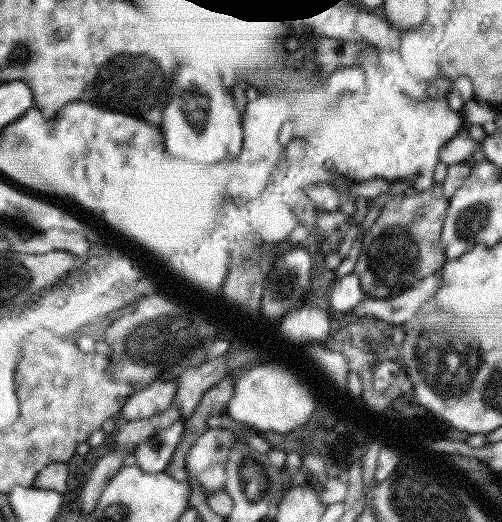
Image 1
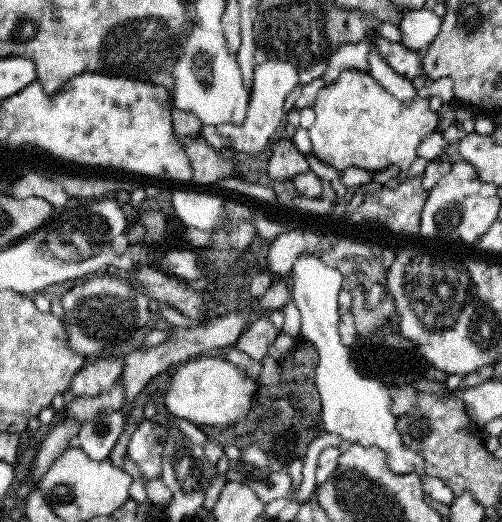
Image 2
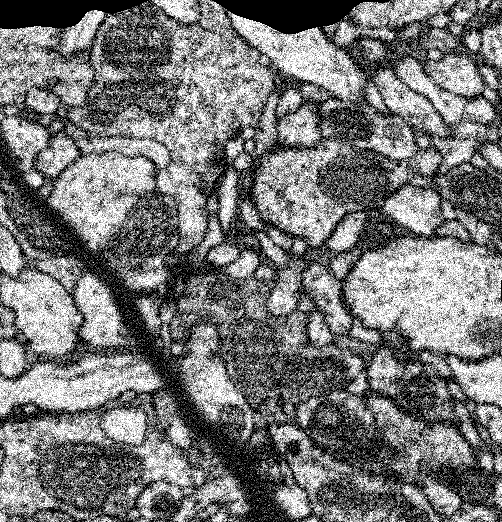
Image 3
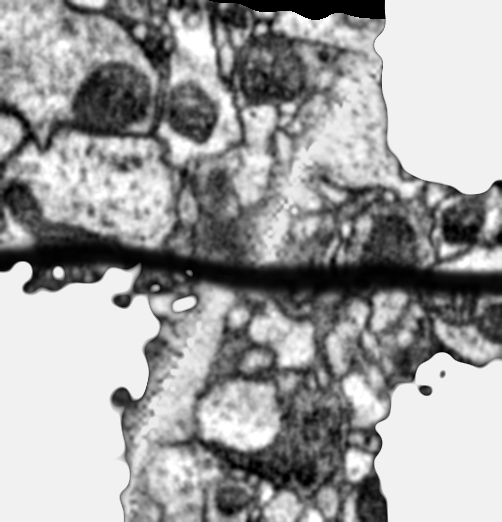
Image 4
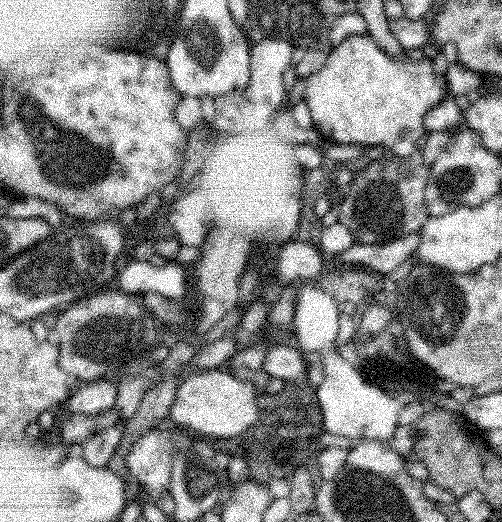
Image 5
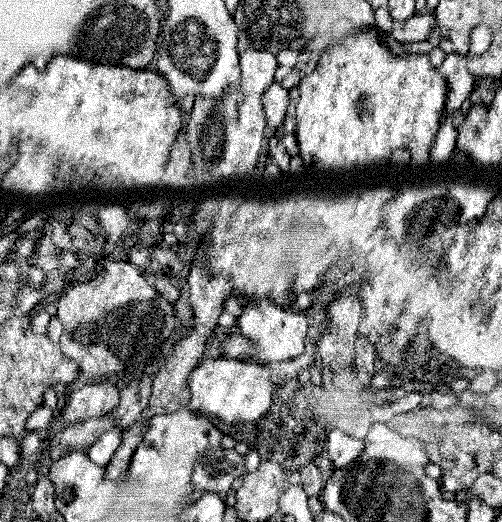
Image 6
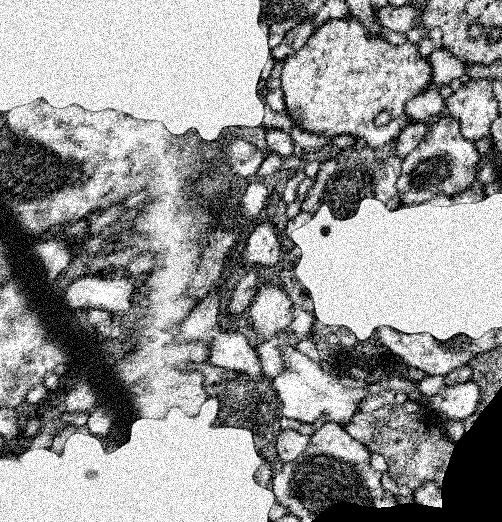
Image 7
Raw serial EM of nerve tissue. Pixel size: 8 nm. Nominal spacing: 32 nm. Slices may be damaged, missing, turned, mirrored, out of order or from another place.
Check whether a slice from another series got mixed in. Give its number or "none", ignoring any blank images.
3

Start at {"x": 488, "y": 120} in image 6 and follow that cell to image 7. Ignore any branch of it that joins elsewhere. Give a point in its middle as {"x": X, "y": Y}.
{"x": 474, "y": 104}

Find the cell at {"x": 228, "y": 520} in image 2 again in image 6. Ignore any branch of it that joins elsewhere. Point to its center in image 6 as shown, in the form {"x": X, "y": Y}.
{"x": 259, "y": 499}

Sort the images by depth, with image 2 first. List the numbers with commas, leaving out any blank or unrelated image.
2, 1, 5, 7, 4, 6

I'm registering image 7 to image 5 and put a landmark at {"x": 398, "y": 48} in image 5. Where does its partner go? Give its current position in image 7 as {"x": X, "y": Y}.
{"x": 381, "y": 35}

